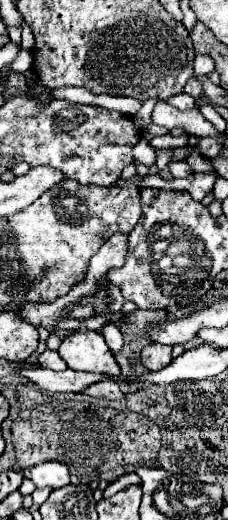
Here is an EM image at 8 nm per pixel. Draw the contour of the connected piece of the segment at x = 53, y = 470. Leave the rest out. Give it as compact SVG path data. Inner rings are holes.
M48 461L48 463L40 463L36 467L30 469L30 479L36 483L36 487L50 487L50 489L58 489L70 483L70 475L68 475L68 467L64 463L56 463L56 461Z

